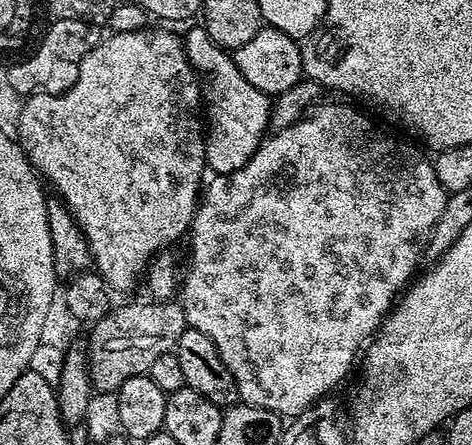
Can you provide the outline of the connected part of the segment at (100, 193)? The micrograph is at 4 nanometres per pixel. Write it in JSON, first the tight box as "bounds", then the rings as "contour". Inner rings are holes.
{"bounds":[22,30,448,416],"contour":[[[129,30],[103,37],[98,46],[92,48],[88,56],[84,56],[80,64],[80,76],[76,84],[72,84],[72,88],[68,88],[63,95],[34,98],[33,102],[26,103],[27,108],[22,116],[22,136],[26,148],[33,155],[34,162],[37,162],[38,174],[58,189],[55,190],[57,197],[66,203],[76,224],[84,232],[90,245],[93,269],[105,280],[107,287],[117,292],[128,290],[137,281],[140,282],[150,262],[157,255],[152,246],[158,244],[160,238],[170,238],[177,243],[179,240],[174,234],[178,236],[178,230],[186,234],[182,222],[187,222],[186,218],[191,220],[188,231],[190,267],[184,270],[184,277],[180,282],[180,301],[187,327],[196,332],[204,332],[204,336],[208,336],[208,340],[216,344],[216,352],[220,352],[220,360],[228,364],[228,372],[232,372],[236,380],[238,397],[245,405],[268,408],[268,412],[276,412],[279,416],[303,414],[309,406],[327,397],[333,386],[341,384],[354,362],[354,357],[357,354],[359,357],[368,339],[381,327],[396,299],[415,277],[414,269],[418,266],[418,254],[420,258],[420,244],[425,243],[433,232],[448,197],[447,190],[436,180],[433,161],[429,157],[425,158],[416,147],[377,130],[372,119],[365,118],[360,111],[353,110],[350,106],[319,105],[318,111],[315,109],[296,124],[263,137],[258,151],[250,157],[248,164],[244,164],[244,168],[236,168],[236,172],[231,174],[214,174],[206,186],[206,195],[198,206],[202,173],[207,173],[208,170],[204,122],[200,117],[200,107],[203,105],[202,88],[198,75],[186,59],[183,39],[179,35],[177,38],[176,35],[169,34],[166,30]],[[160,210],[166,210],[166,214],[170,214],[170,226],[160,226]]]}

